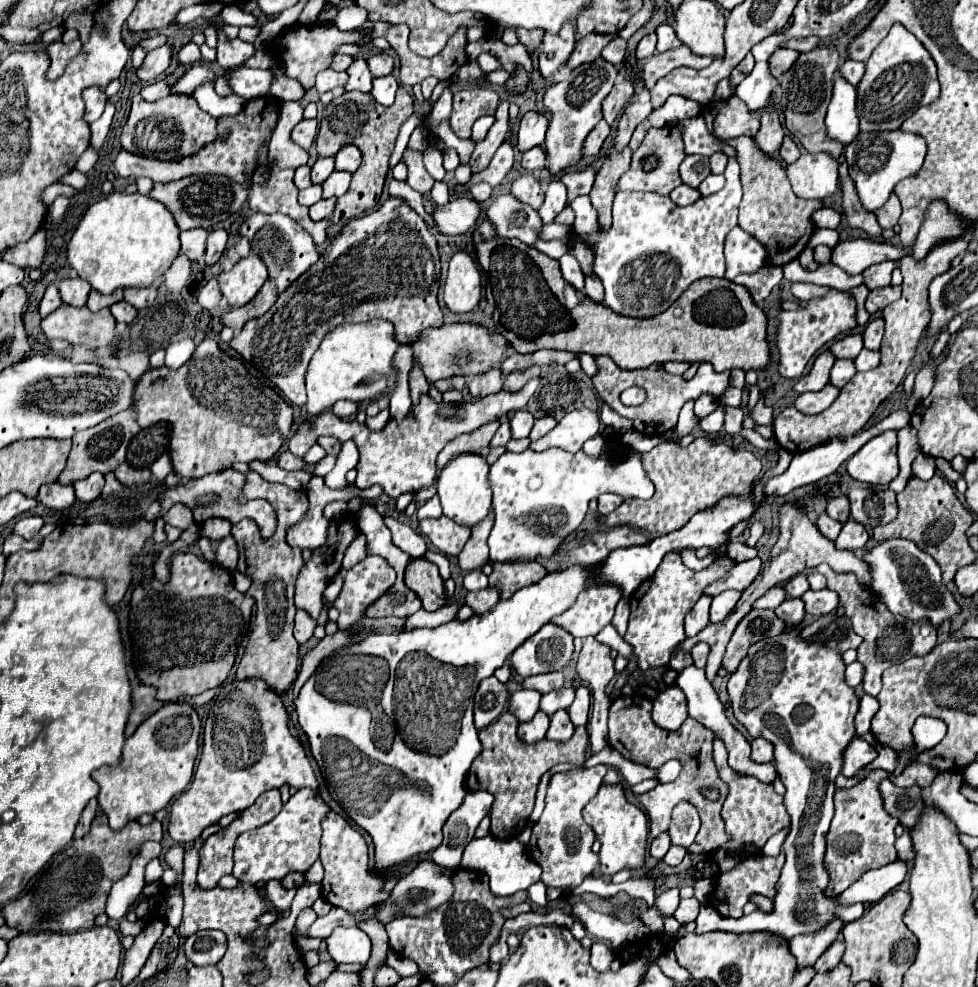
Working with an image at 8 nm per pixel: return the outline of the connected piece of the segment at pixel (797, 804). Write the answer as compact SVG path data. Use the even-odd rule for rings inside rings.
M785 628L785 632L775 638L751 644L745 660L741 660L739 668L727 682L735 720L743 724L751 736L761 736L773 744L773 762L787 788L785 806L791 816L791 828L783 844L787 860L777 884L779 892L773 900L775 910L771 914L757 910L735 920L719 916L717 910L703 900L701 912L695 920L695 934L715 930L733 934L769 930L783 938L791 938L817 932L835 916L833 908L837 904L878 902L899 886L907 874L905 862L893 862L866 872L837 898L827 898L823 894L829 882L823 866L825 832L833 818L835 778L841 772L843 752L855 738L859 698L845 682L843 656L821 644L809 644L801 640L799 634L801 628Z

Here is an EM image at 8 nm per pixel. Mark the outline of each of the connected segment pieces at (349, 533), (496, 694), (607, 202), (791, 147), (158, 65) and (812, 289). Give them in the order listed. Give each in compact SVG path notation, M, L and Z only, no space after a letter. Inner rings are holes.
M343 514L335 520L329 522L329 538L327 542L313 550L311 558L305 562L305 566L301 568L299 576L297 576L297 584L295 584L295 606L309 612L313 620L319 618L319 612L321 612L321 592L325 590L325 586L331 582L331 578L341 570L341 560L345 556L345 550L349 548L349 544L359 536L359 528L357 528L357 522L351 514Z
M495 676L481 680L475 692L475 726L481 730L495 722L509 702L509 692Z
M609 148L603 158L603 166L599 168L599 172L595 176L595 184L589 192L589 198L595 206L595 210L599 212L599 222L603 228L611 226L611 204L613 204L613 196L617 192L617 180L629 168L629 162L631 162L629 148L625 148L621 152L613 152L613 148Z
M785 136L783 144L781 144L781 150L779 150L779 156L781 156L783 162L791 164L793 160L797 160L801 156L801 150L799 150L799 146L789 136Z
M163 44L161 48L155 48L153 52L147 54L143 66L137 70L137 76L143 82L149 82L149 80L155 80L155 78L163 76L163 72L167 70L167 66L171 62L171 54L173 54L173 48L169 44Z
M795 282L791 284L791 294L799 300L811 300L815 296L823 296L829 288L825 286L813 286L813 284L803 284L803 282Z

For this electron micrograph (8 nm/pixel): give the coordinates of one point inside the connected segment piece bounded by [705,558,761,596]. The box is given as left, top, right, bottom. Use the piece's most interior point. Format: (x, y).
(741, 575)

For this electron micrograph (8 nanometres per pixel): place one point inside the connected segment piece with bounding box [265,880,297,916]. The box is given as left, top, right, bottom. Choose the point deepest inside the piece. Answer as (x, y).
(280, 898)

